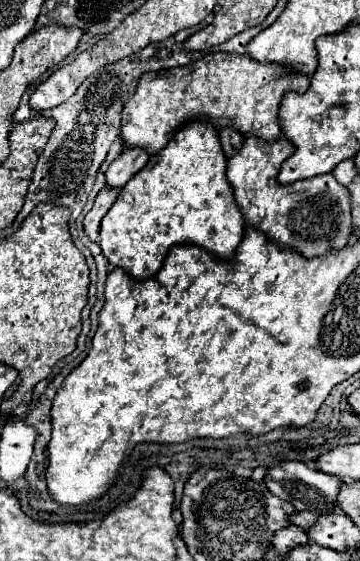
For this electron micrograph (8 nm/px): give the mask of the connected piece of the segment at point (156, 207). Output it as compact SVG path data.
M189 123L175 133L175 137L149 159L143 171L139 171L121 189L117 201L101 221L99 247L109 263L123 267L133 279L145 281L161 269L165 258L175 245L199 245L219 261L231 261L245 235L245 223L241 211L233 199L231 185L225 177L225 155L213 125Z

